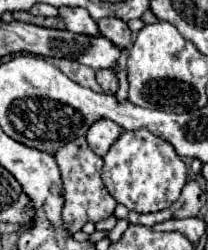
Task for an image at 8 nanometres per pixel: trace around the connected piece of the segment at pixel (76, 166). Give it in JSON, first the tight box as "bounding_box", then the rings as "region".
{"bounding_box":[56,138,116,232],"region":[[[76,138],[72,142],[68,142],[66,146],[62,146],[56,152],[56,162],[60,166],[62,172],[62,180],[64,180],[64,210],[62,210],[62,218],[64,218],[64,226],[68,232],[78,232],[86,222],[98,222],[108,218],[114,208],[116,208],[116,200],[108,194],[104,182],[102,182],[102,166],[104,160],[100,156],[96,156],[86,138]]]}

